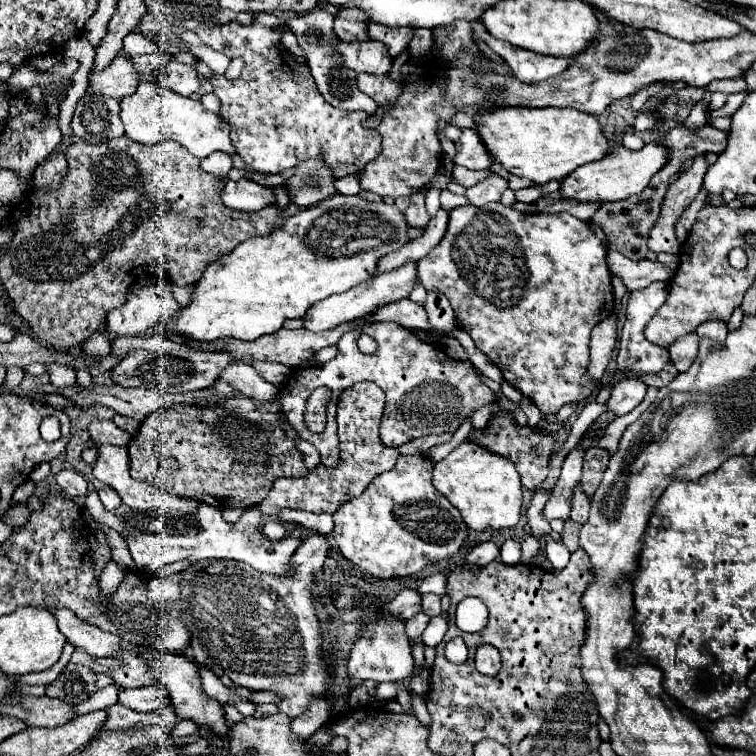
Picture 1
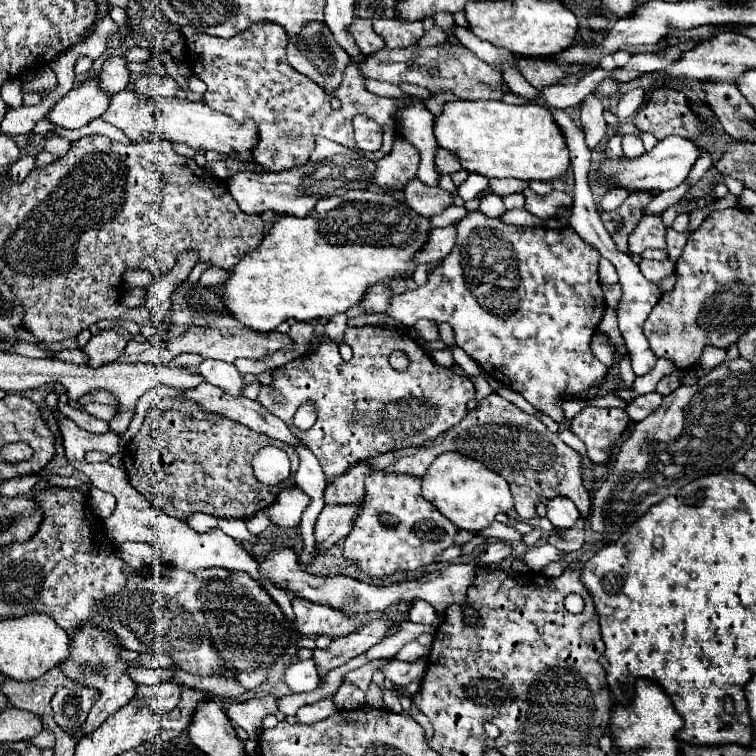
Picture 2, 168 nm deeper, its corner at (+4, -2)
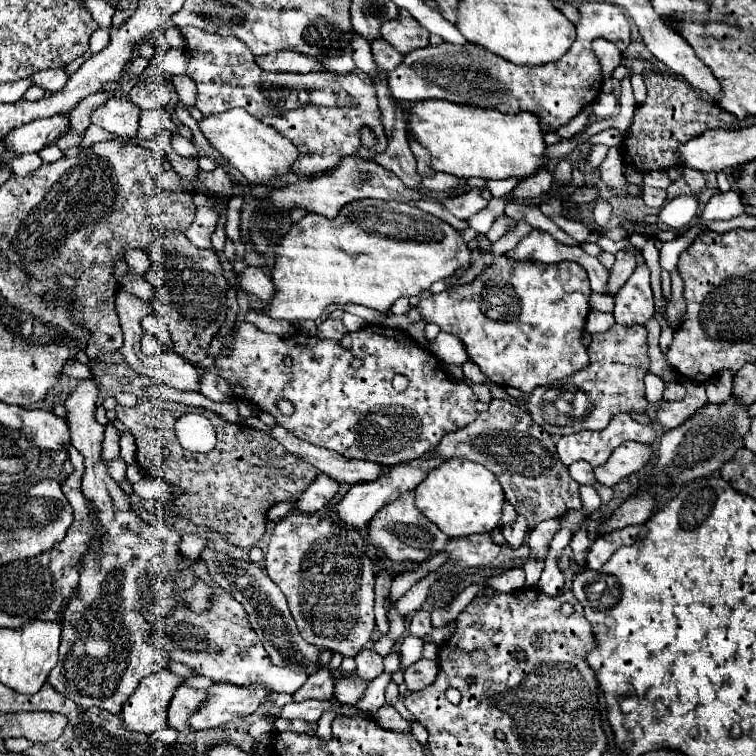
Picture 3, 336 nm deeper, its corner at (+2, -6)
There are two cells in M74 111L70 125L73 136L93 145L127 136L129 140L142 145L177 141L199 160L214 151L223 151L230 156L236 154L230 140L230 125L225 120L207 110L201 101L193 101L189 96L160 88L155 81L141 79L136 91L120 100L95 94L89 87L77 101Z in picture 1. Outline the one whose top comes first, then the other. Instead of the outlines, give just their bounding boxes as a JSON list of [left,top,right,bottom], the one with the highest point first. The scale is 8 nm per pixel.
[[120,80,236,159],[70,87,124,145]]

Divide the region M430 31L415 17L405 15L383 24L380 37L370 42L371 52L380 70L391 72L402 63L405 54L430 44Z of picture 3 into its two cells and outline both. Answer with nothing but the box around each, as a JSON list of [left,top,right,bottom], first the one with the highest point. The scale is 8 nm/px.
[[380,15,430,55],[370,37,404,72]]

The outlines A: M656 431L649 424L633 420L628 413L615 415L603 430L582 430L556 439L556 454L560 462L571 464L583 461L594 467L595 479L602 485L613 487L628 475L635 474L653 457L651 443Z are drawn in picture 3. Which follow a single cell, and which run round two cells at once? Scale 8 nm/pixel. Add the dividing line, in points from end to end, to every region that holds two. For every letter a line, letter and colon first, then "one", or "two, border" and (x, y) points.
A: two, border (650, 445), (635, 440), (625, 440), (612, 451), (603, 464), (594, 468)

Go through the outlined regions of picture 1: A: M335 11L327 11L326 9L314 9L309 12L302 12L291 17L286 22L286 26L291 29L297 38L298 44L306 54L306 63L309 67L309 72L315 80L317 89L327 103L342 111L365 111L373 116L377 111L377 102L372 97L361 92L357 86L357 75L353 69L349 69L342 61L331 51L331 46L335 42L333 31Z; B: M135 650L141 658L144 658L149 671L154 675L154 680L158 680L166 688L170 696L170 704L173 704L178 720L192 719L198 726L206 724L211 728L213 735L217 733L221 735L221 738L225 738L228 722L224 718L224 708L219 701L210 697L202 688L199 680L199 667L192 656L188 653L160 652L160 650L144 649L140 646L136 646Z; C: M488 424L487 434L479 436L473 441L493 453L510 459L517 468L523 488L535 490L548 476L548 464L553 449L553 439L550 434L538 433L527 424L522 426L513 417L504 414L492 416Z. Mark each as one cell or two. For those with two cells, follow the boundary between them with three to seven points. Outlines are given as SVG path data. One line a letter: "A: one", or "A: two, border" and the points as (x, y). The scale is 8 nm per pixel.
A: one
B: one
C: one

